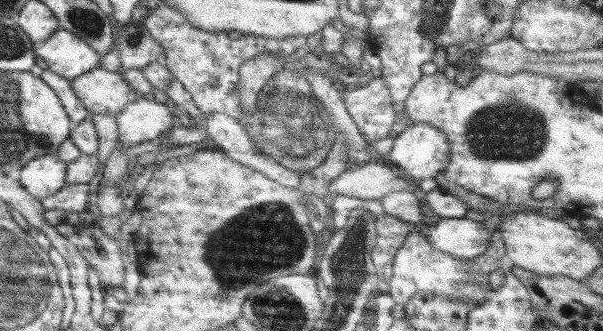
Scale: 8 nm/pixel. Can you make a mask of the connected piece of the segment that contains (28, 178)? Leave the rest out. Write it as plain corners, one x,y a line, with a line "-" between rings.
58,155
40,156
30,160
20,172
18,180
34,197
42,199
65,186
67,163

